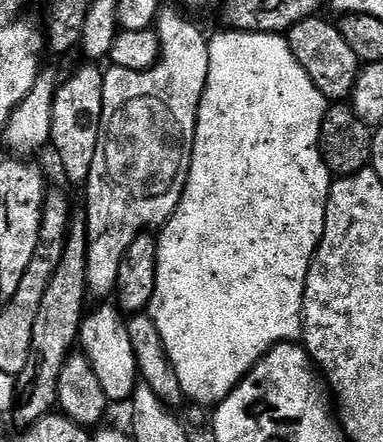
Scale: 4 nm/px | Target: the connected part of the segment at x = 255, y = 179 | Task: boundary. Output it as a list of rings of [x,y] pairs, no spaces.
[[[229,32],[230,34],[218,34],[215,38],[211,37],[208,42],[208,78],[206,87],[202,92],[202,99],[198,105],[198,118],[194,123],[194,132],[192,141],[188,146],[188,169],[186,171],[186,187],[180,196],[180,204],[176,208],[176,212],[161,227],[160,233],[157,235],[158,255],[154,257],[154,294],[150,297],[148,307],[148,316],[153,320],[156,332],[162,341],[162,347],[166,349],[166,359],[170,362],[173,381],[178,381],[178,386],[191,398],[194,402],[199,402],[202,406],[213,407],[215,404],[222,402],[235,390],[242,382],[243,378],[250,373],[251,368],[255,366],[268,351],[273,350],[275,346],[283,344],[294,344],[302,338],[302,297],[304,296],[304,288],[306,287],[306,277],[308,276],[308,268],[310,261],[314,258],[314,254],[318,251],[318,245],[322,239],[324,232],[324,216],[326,215],[326,201],[330,195],[330,184],[332,175],[329,168],[324,164],[324,160],[318,151],[318,137],[320,136],[320,124],[324,120],[328,109],[328,100],[316,88],[316,84],[312,84],[312,80],[308,76],[308,72],[304,72],[304,68],[296,60],[296,56],[292,52],[289,41],[280,34],[255,34],[253,32]]]

